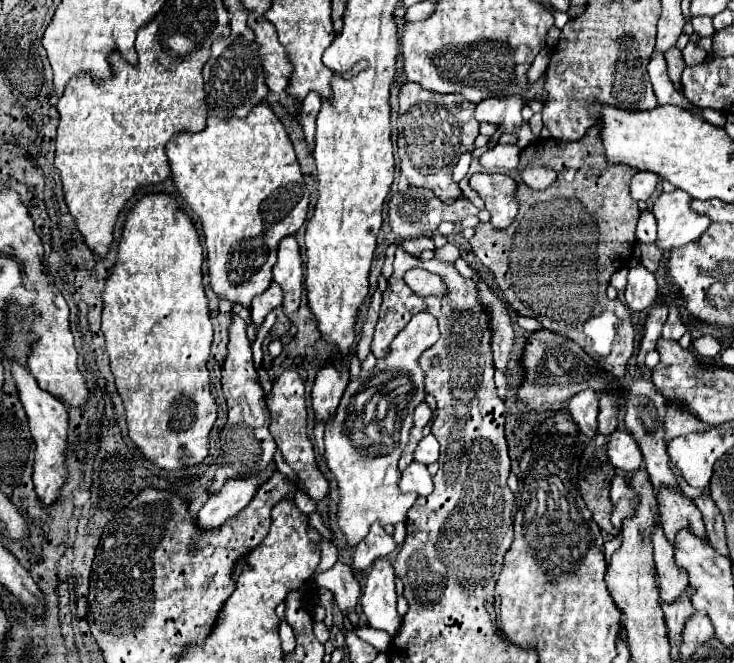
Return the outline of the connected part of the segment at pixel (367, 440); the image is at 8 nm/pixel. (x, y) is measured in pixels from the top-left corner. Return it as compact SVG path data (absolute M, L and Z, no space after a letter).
M417 313L393 339L387 357L349 381L335 417L327 423L325 459L339 485L339 527L351 547L369 533L375 521L383 525L405 521L407 511L417 499L415 493L399 491L401 471L397 461L407 445L413 411L425 401L425 373L417 361L437 339L437 319L431 313Z

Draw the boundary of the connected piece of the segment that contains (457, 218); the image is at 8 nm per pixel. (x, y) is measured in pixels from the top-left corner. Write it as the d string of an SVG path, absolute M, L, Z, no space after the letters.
M407 187L407 191L399 191L393 193L389 199L389 225L391 231L399 237L399 239L411 239L411 237L423 237L423 235L431 235L437 231L439 223L443 221L453 221L453 223L461 223L467 215L477 215L479 209L469 201L469 199L459 199L459 203L447 205L441 203L431 189L423 189L423 187Z

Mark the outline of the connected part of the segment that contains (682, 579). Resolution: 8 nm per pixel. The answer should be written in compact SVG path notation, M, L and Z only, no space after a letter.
M659 525L653 527L651 543L653 543L653 549L655 549L655 569L657 569L661 599L665 603L673 603L681 595L683 587L689 585L687 571L675 563L673 547L665 539L663 529Z

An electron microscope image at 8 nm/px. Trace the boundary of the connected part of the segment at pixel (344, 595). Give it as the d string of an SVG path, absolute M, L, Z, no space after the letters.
M337 561L333 569L329 569L325 573L317 573L315 583L329 589L335 595L335 601L343 613L347 609L353 609L359 601L361 585L355 579L353 569L341 561Z

